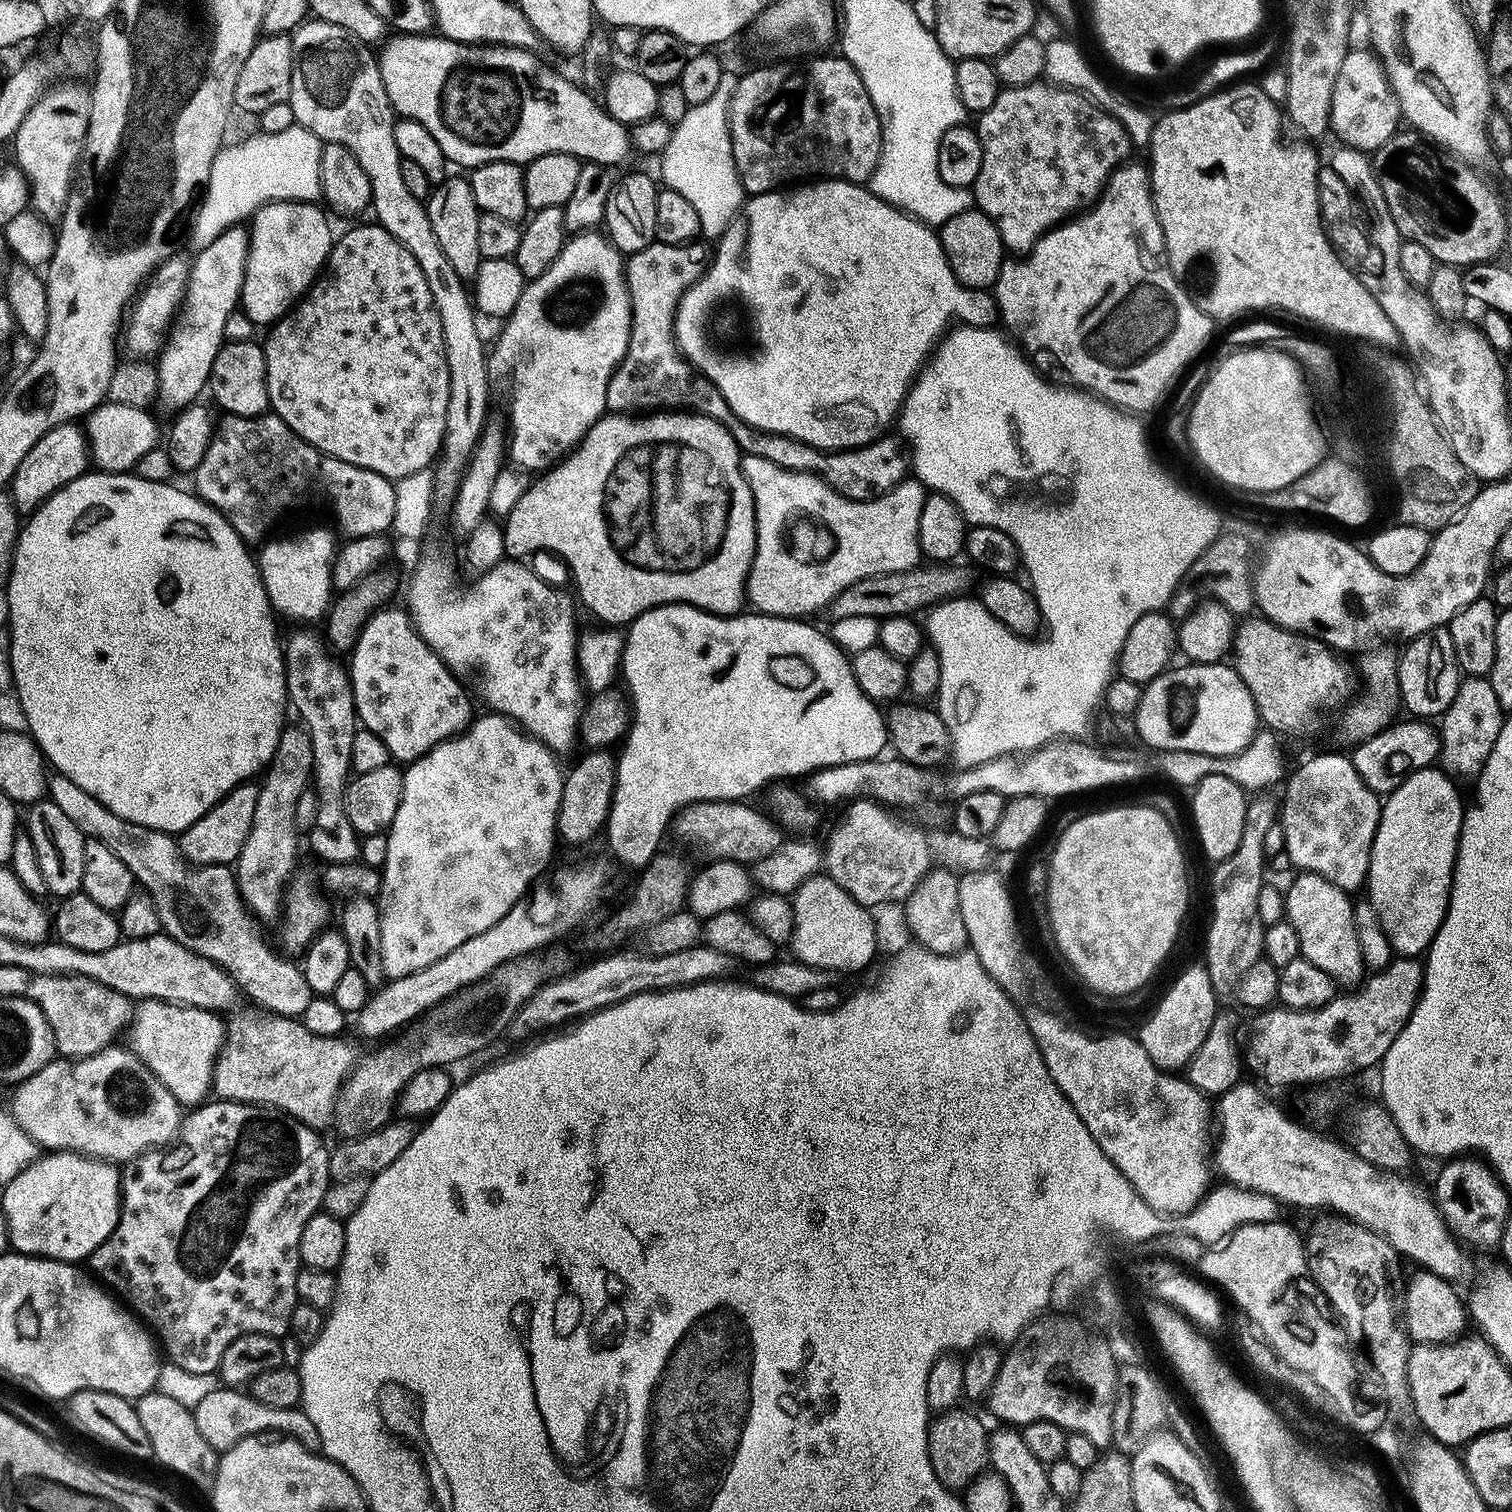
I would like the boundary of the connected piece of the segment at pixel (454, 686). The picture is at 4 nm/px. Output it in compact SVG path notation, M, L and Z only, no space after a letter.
M385 606L373 612L364 623L364 628L361 629L350 653L350 675L353 702L359 723L385 743L393 761L407 766L415 760L421 760L430 749L438 746L443 740L463 733L472 723L474 711L472 712L471 698L456 681L459 680L457 673L451 672L440 661L440 656L435 650L416 633L411 615L403 607L392 607Z

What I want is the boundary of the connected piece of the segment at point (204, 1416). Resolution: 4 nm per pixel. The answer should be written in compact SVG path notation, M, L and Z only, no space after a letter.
M216 1386L213 1392L208 1392L197 1404L194 1404L198 1431L202 1438L210 1442L210 1446L217 1454L229 1452L240 1440L247 1436L260 1436L261 1434L283 1434L285 1437L294 1438L299 1444L313 1450L319 1449L320 1439L318 1430L314 1430L314 1422L299 1407L275 1408L258 1402L247 1391Z

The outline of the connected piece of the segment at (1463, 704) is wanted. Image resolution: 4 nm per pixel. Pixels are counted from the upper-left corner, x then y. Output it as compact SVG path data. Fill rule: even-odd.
M1464 676L1458 686L1458 694L1454 694L1454 702L1450 702L1438 724L1440 760L1488 760L1490 750L1494 750L1494 742L1498 742L1505 715L1506 709L1498 702L1498 694L1494 694L1494 686L1488 676Z

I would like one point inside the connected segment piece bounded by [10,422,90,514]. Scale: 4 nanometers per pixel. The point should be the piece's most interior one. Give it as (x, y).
(61, 455)

